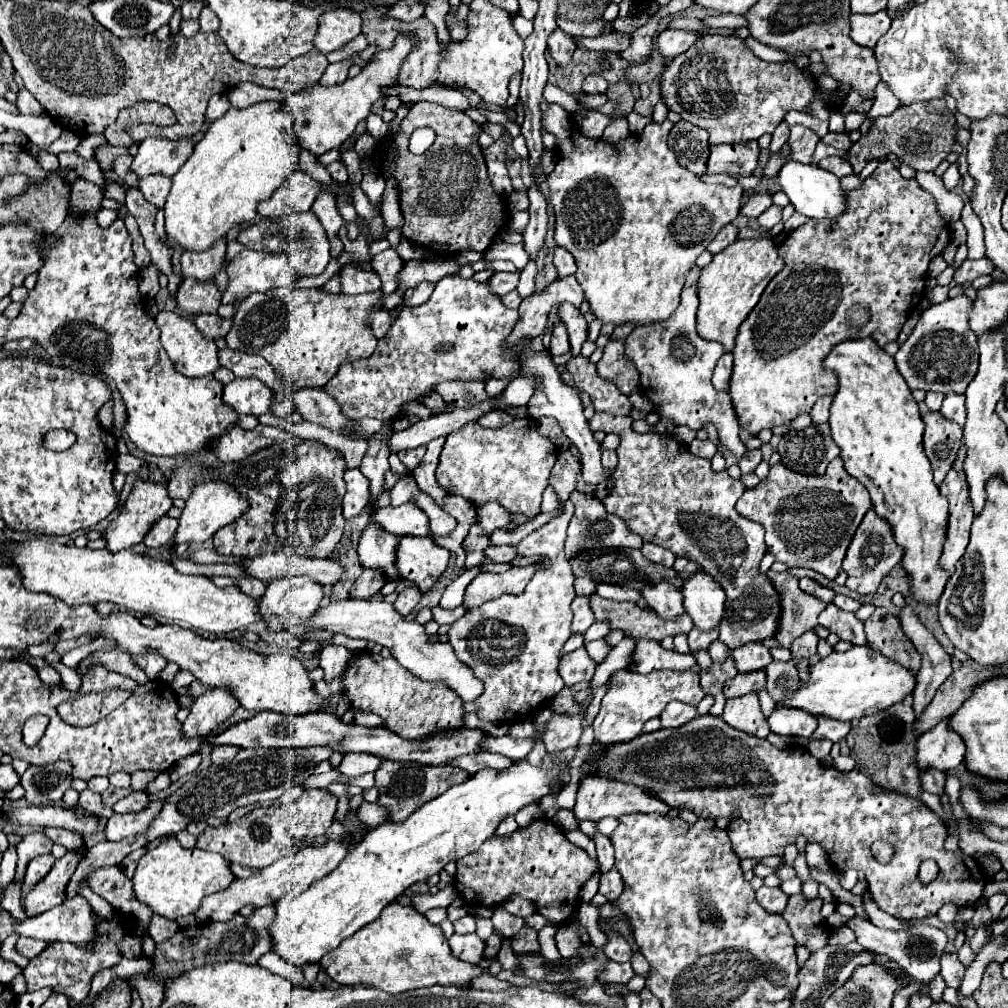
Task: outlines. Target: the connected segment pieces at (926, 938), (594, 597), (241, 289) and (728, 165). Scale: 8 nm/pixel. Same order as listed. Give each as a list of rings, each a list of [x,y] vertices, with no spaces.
[[[854,917],[848,921],[848,927],[856,933],[856,941],[864,945],[866,949],[872,949],[876,953],[886,955],[894,963],[898,963],[914,981],[920,981],[928,985],[940,971],[940,957],[944,953],[944,947],[948,943],[948,937],[942,929],[934,925],[926,925],[922,921],[912,921],[908,929],[898,929],[898,931],[888,931],[888,929],[878,929],[872,925],[868,919]]]
[[[598,593],[590,595],[590,607],[596,621],[606,621],[610,629],[620,629],[634,641],[640,639],[662,641],[664,637],[676,637],[680,633],[686,635],[694,627],[688,615],[680,615],[668,621],[662,619],[658,613],[652,613],[650,607],[640,609],[636,603],[608,601],[602,599]]]
[[[244,249],[242,253],[238,253],[234,259],[228,261],[226,267],[228,273],[228,287],[222,295],[222,305],[228,303],[240,303],[242,299],[246,299],[250,293],[264,293],[268,289],[276,289],[276,287],[288,287],[294,279],[296,273],[290,269],[288,259],[284,253],[268,253],[268,251],[250,251]]]
[[[746,141],[740,145],[714,145],[710,147],[708,173],[728,173],[732,177],[752,175],[758,161],[758,143]]]

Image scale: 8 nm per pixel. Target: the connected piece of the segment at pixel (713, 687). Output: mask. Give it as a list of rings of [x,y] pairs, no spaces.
[[[728,653],[724,661],[712,661],[712,665],[708,669],[702,669],[700,671],[700,685],[706,693],[714,695],[714,699],[718,701],[716,705],[720,705],[722,701],[722,687],[724,687],[724,681],[726,679],[732,679],[736,675],[736,665],[732,661],[732,655]]]

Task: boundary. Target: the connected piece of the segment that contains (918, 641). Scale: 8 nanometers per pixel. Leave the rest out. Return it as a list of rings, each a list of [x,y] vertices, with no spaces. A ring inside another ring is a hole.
[[[904,605],[898,611],[898,619],[906,637],[912,639],[922,657],[922,667],[916,677],[916,689],[914,689],[914,711],[916,715],[920,715],[932,701],[936,689],[952,673],[950,655],[942,649],[936,637],[922,625],[922,621],[916,617],[914,607]]]

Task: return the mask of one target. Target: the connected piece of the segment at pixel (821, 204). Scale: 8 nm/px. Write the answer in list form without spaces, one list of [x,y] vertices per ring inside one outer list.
[[[788,161],[778,173],[778,181],[794,209],[808,219],[836,219],[846,209],[846,193],[840,187],[840,179],[820,169],[818,165],[802,165],[796,161]]]

